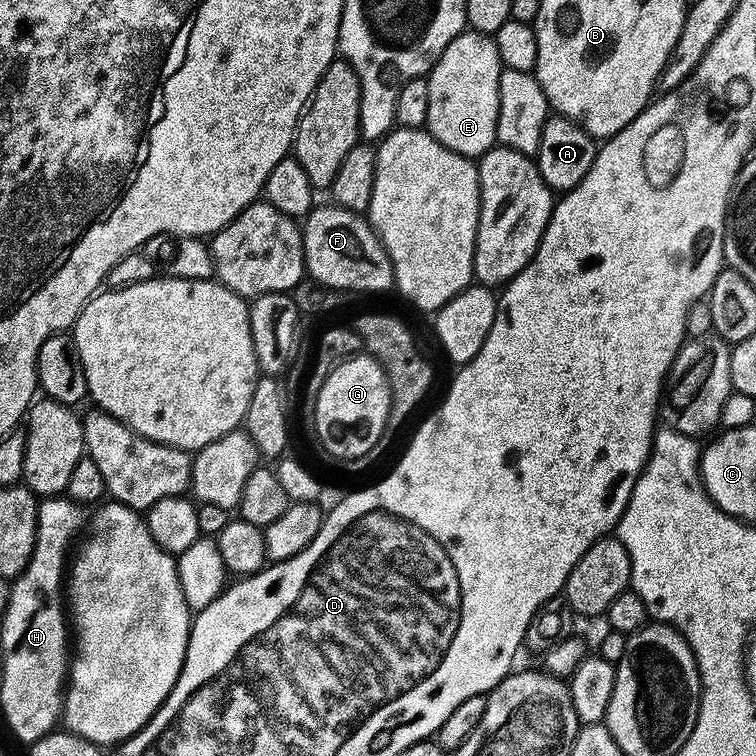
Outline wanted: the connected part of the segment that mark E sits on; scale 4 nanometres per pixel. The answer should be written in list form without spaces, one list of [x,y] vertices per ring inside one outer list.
[[[465,30],[452,39],[426,77],[430,90],[426,128],[438,143],[469,158],[491,150],[497,143],[501,71],[502,61],[491,35]]]

